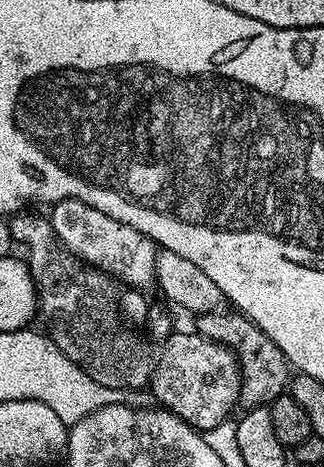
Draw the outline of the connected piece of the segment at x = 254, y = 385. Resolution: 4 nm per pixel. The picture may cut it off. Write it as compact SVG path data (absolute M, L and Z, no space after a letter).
M217 308L205 314L195 315L195 333L201 334L224 346L231 346L236 352L236 359L240 362L240 401L244 408L253 406L268 406L279 394L285 393L290 386L290 363L285 358L282 348L262 332L248 319L245 314L235 309Z

